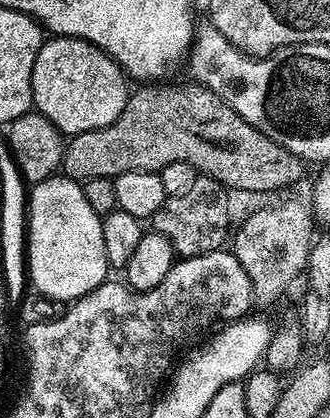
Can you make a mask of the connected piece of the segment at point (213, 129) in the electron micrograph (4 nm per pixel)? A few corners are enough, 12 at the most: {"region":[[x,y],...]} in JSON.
{"region":[[143,85],[66,140],[86,181],[193,165],[279,191],[308,164],[208,87]]}

